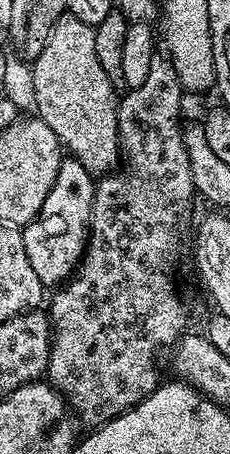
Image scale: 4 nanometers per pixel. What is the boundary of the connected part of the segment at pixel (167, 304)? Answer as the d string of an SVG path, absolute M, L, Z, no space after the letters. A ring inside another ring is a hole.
M155 52L152 56L152 69L148 72L148 80L144 84L129 87L118 99L118 144L120 158L126 162L126 174L111 172L97 179L94 187L94 203L92 204L92 216L90 217L90 236L86 243L86 252L79 262L77 270L72 277L57 291L58 294L50 302L48 317L54 331L50 343L50 362L46 365L48 381L59 394L66 400L67 406L76 415L77 421L86 425L86 428L97 428L111 422L116 416L120 416L125 410L131 410L136 404L140 404L160 385L158 378L157 358L161 356L162 349L173 347L183 334L187 333L186 306L182 298L177 294L178 286L174 283L174 265L182 258L182 229L186 226L186 217L190 214L190 201L195 201L196 191L194 177L188 160L188 148L184 133L184 119L182 117L182 95L184 93L180 80L176 76L176 68L172 60L165 53Z

